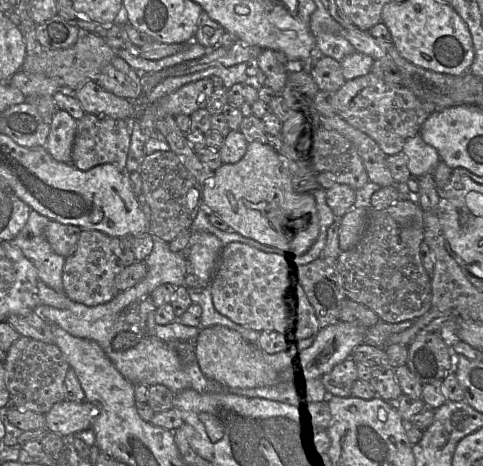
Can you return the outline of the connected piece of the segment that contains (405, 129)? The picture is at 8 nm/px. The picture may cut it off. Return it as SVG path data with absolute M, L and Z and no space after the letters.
M372 72L345 80L335 98L335 113L372 138L387 156L402 152L407 139L419 133L433 111L432 105L420 100L410 89L388 84Z

